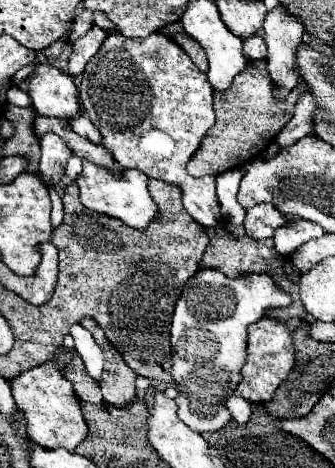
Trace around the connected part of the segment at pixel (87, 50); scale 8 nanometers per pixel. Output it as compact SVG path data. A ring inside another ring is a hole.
M92 26L82 38L74 40L72 44L72 54L68 58L68 72L70 76L78 76L84 72L84 66L86 62L100 50L104 38L106 38L106 30L98 28L98 26Z

